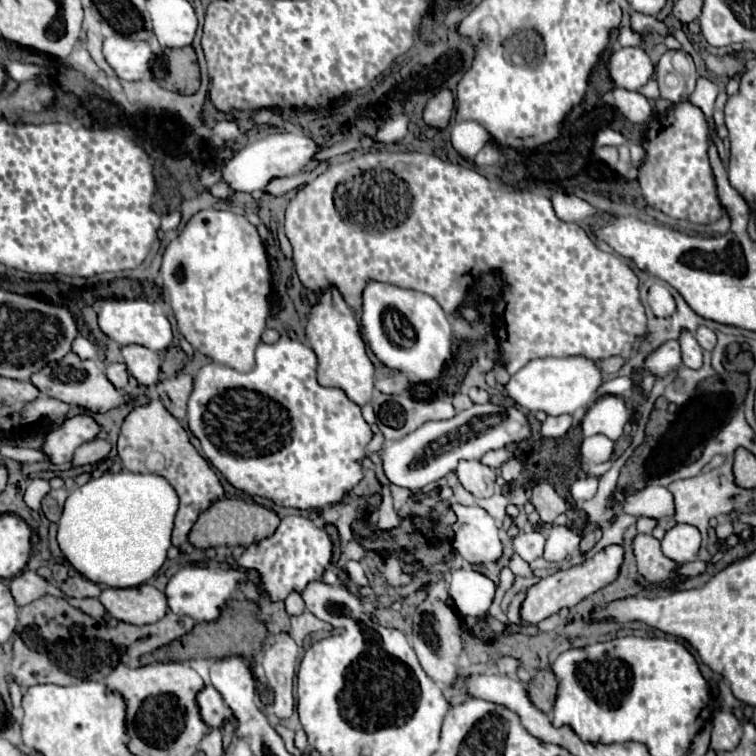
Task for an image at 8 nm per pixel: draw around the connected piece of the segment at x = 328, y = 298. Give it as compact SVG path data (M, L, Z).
M327 289L321 295L319 303L309 313L305 333L311 343L311 349L315 351L317 359L319 359L319 367L317 367L319 385L343 389L353 403L357 403L359 407L367 405L371 401L373 389L375 389L373 387L375 367L367 355L367 343L361 337L361 327L353 315L353 311L341 299L337 289Z

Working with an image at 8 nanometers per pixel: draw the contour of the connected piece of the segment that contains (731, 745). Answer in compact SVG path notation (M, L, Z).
M717 709L713 717L711 749L715 751L733 751L743 735L743 727L731 711Z

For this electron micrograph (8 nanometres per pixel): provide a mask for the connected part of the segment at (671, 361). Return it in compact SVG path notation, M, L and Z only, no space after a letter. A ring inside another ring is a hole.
M667 341L645 359L645 369L655 377L663 377L681 365L681 347L677 341Z

